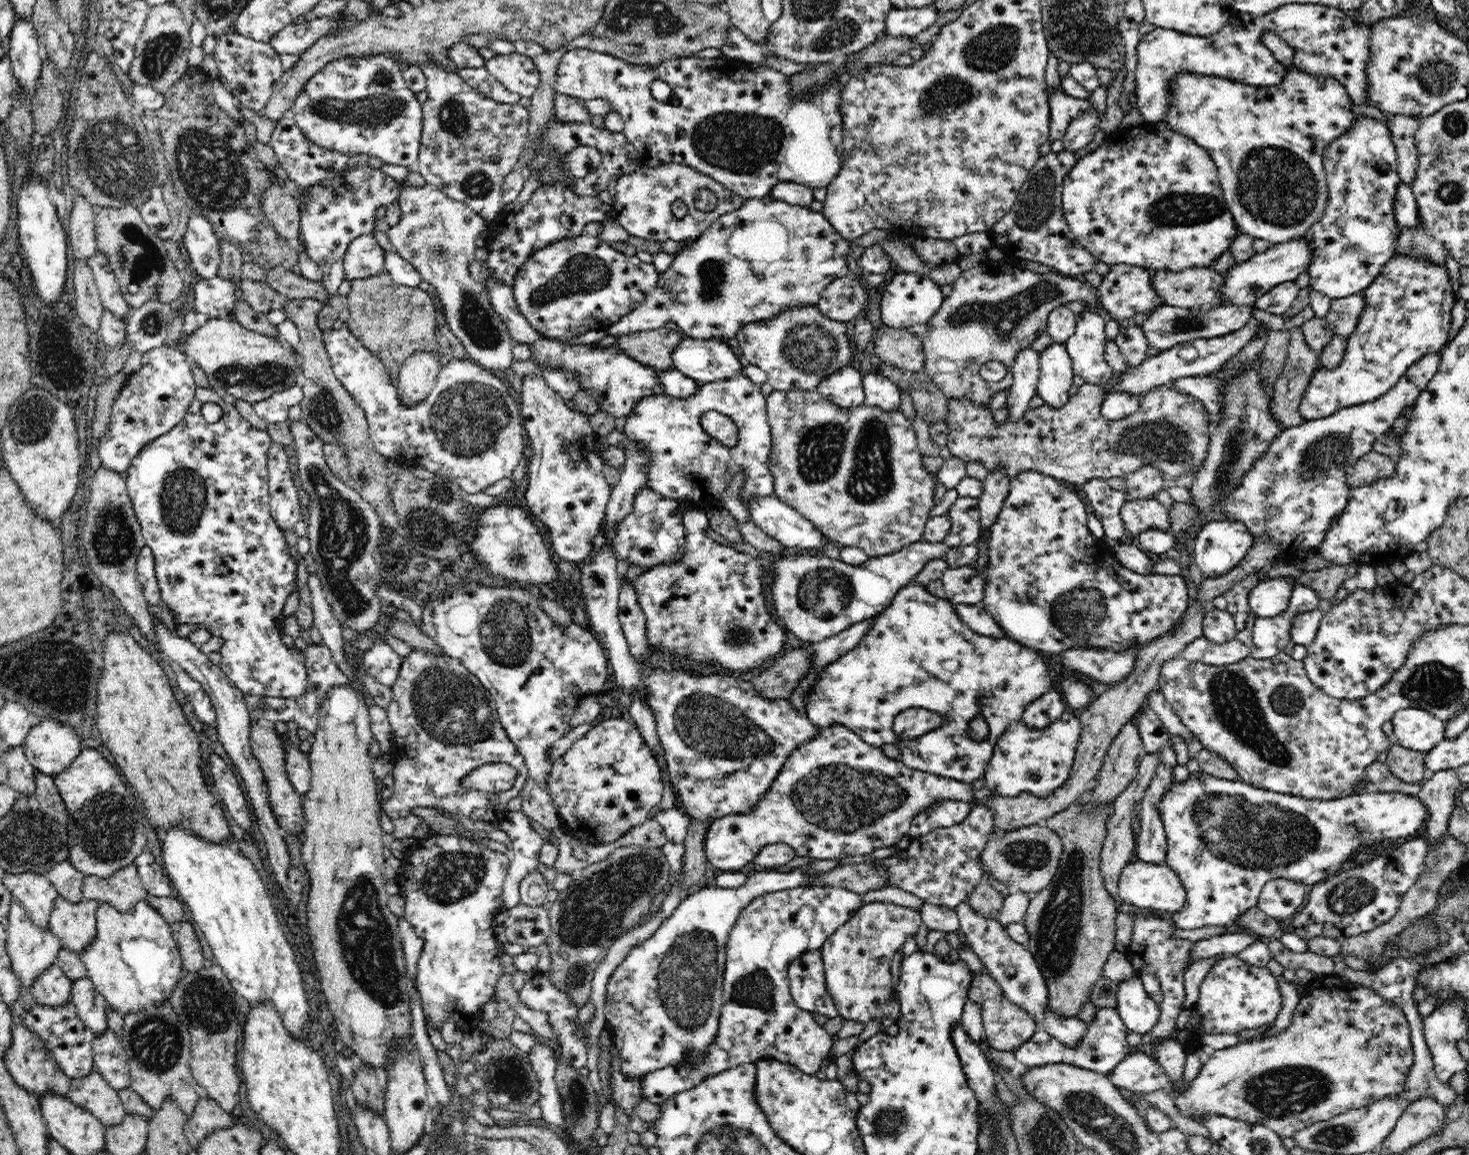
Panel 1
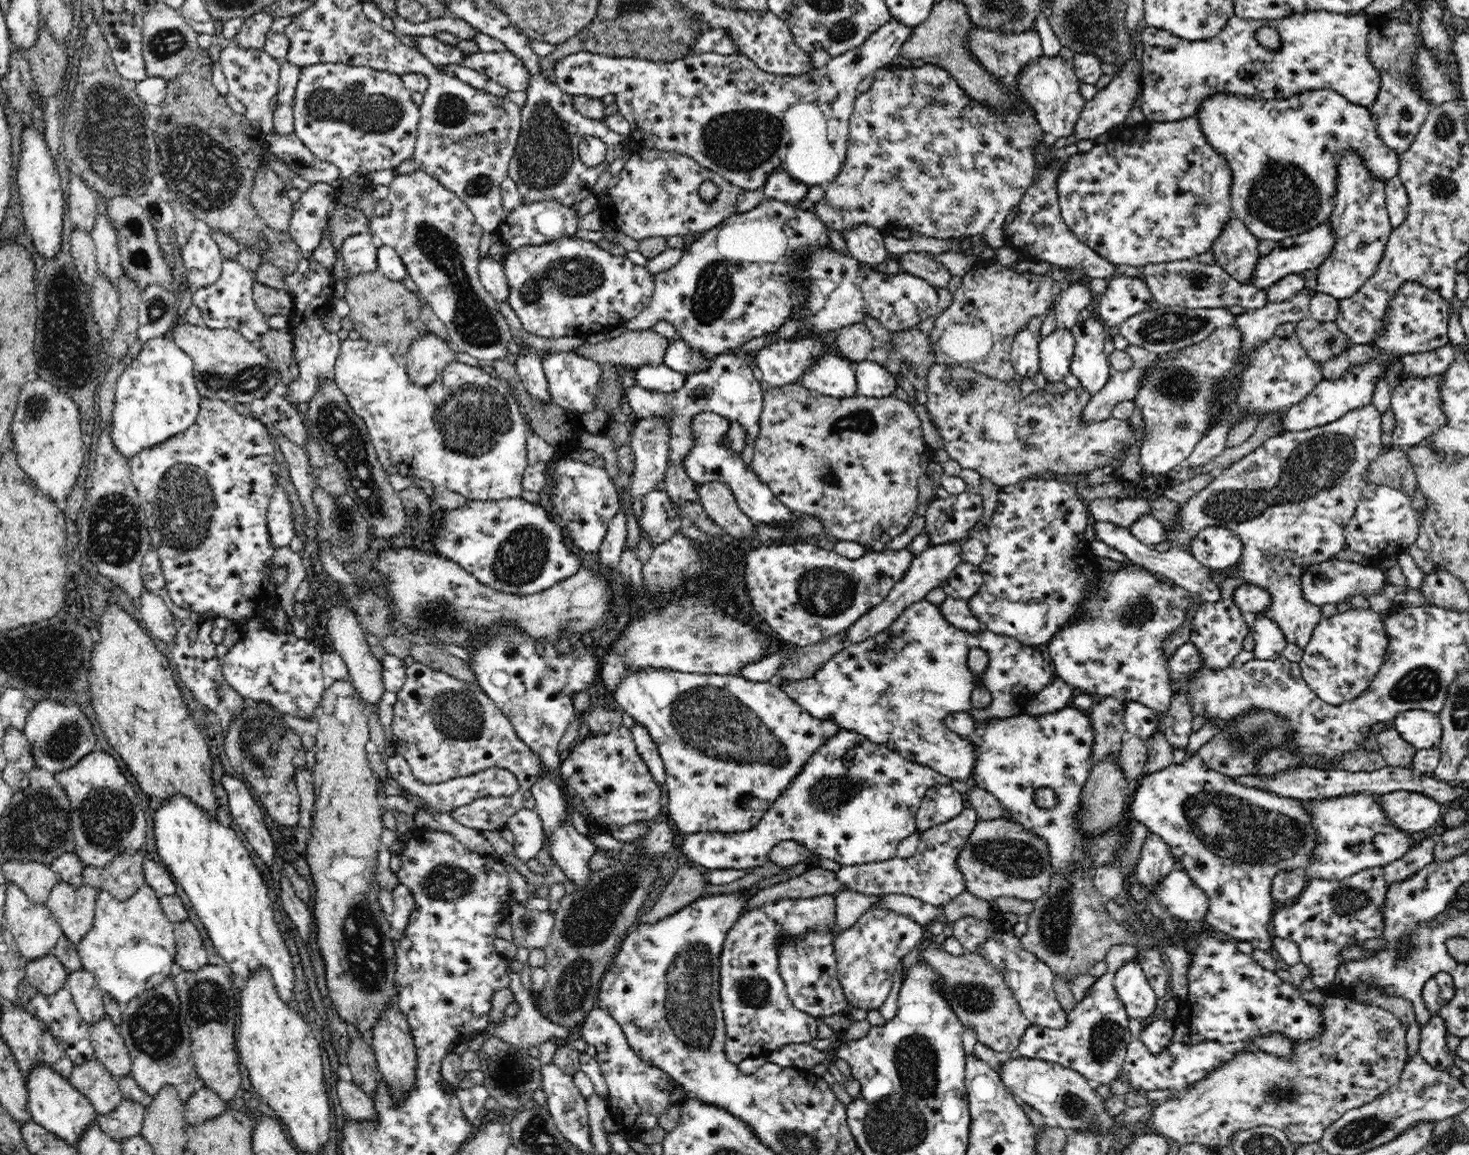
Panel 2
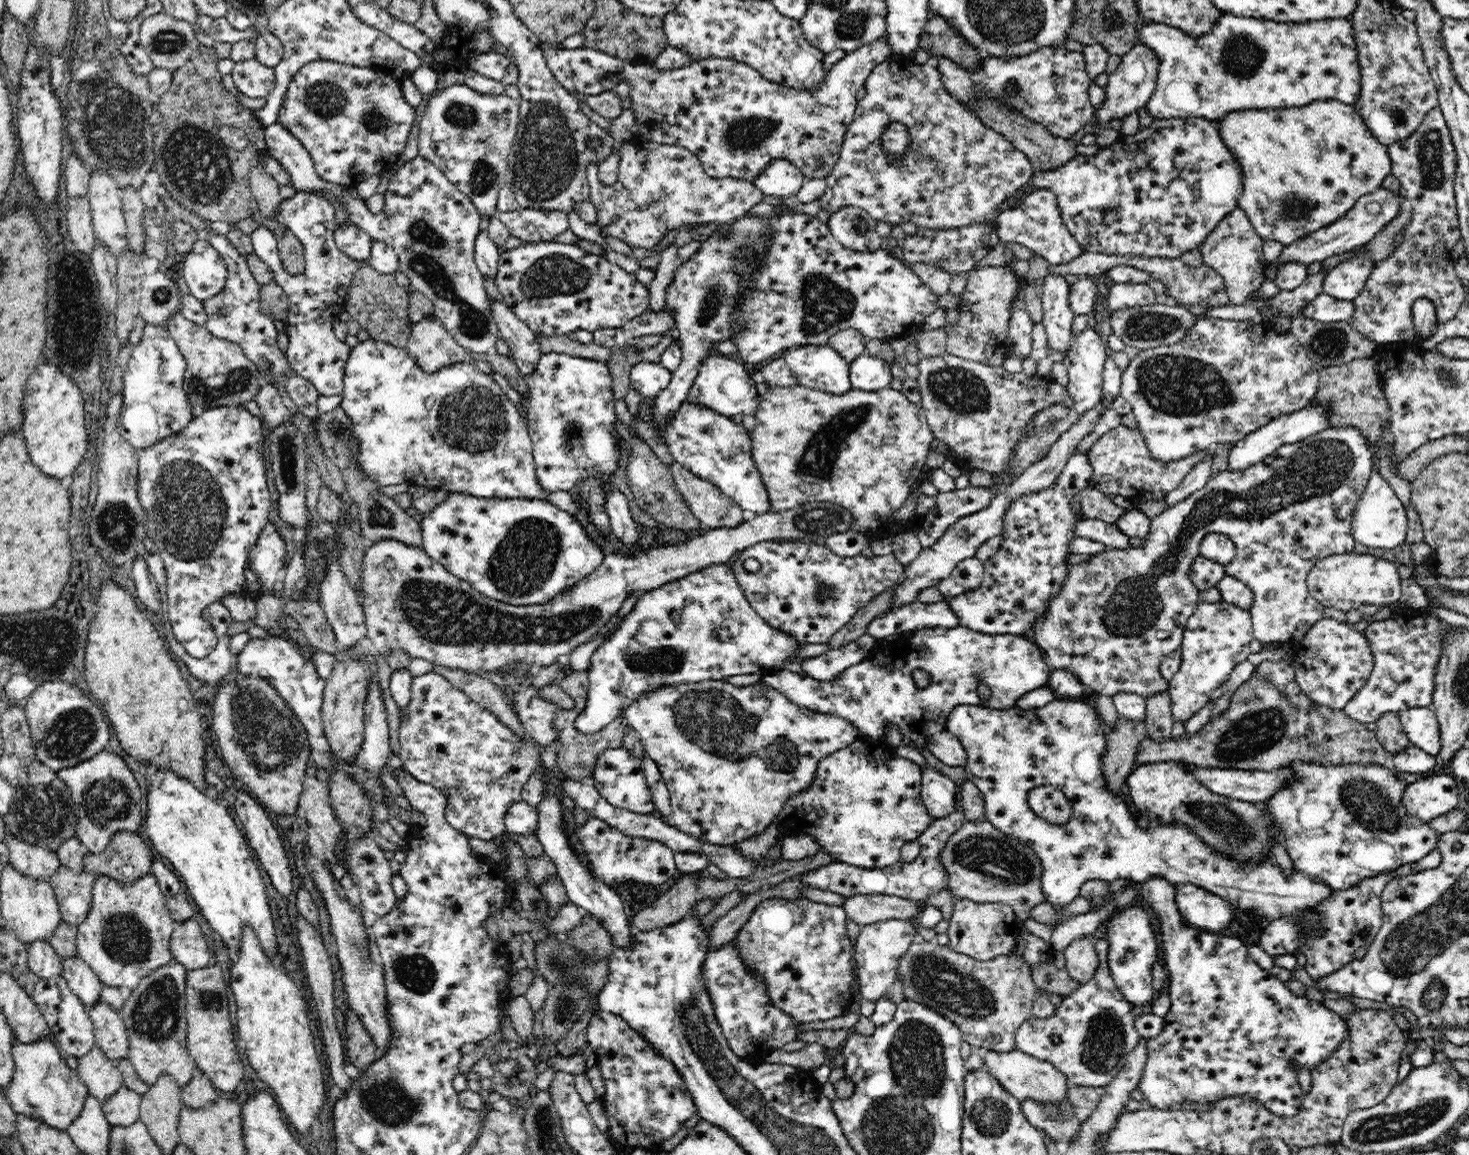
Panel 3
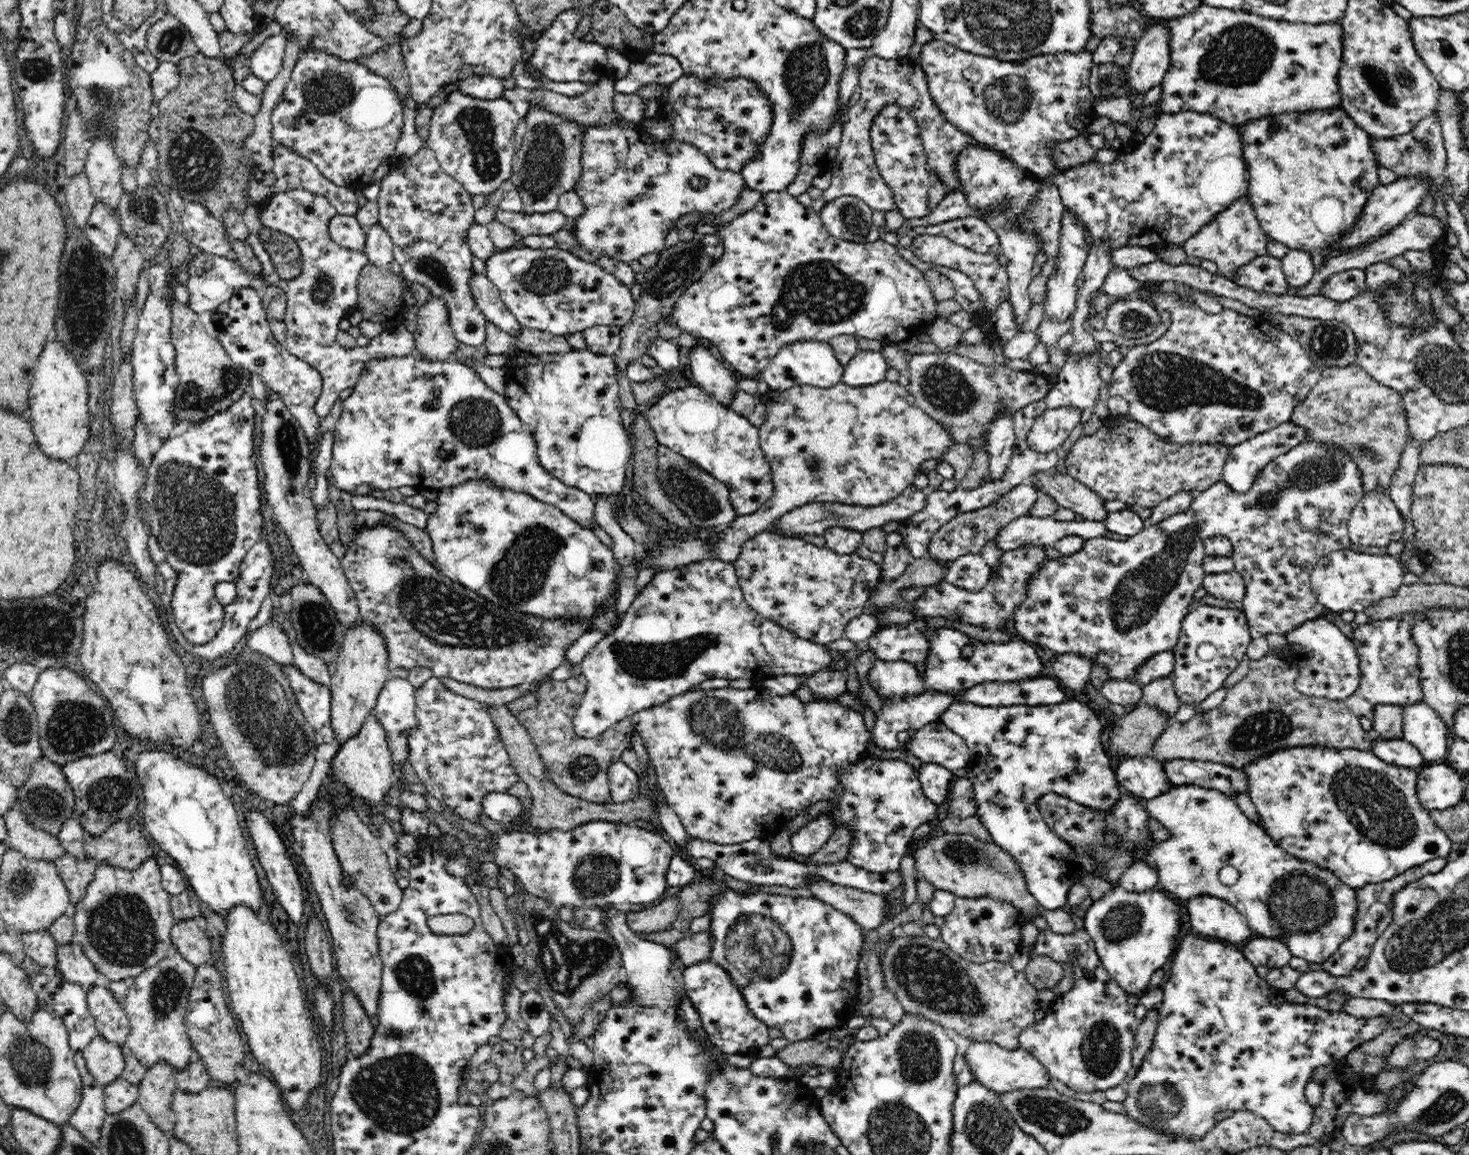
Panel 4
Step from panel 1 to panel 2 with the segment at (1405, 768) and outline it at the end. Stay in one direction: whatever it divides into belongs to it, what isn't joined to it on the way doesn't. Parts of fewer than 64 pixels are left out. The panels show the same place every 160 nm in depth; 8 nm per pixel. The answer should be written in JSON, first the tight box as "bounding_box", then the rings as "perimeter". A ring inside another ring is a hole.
{"bounding_box":[1376,722,1417,769],"perimeter":[[[1388,722],[1387,725],[1376,733],[1379,752],[1385,758],[1387,766],[1412,769],[1412,761],[1417,750],[1402,739],[1392,722]]]}

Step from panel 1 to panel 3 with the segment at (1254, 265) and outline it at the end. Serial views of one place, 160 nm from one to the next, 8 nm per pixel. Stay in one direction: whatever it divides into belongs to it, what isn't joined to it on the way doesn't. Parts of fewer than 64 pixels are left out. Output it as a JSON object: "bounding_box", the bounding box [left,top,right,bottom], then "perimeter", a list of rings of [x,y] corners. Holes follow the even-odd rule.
{"bounding_box":[1274,187,1402,270],"perimeter":[[[1384,187],[1360,196],[1356,200],[1356,204],[1353,204],[1353,207],[1342,218],[1338,218],[1336,222],[1328,224],[1329,226],[1284,247],[1280,258],[1274,262],[1276,270],[1281,267],[1281,264],[1290,261],[1300,262],[1300,264],[1308,266],[1313,262],[1322,262],[1326,258],[1330,258],[1330,256],[1344,254],[1344,252],[1367,245],[1386,224],[1392,222],[1400,214],[1400,204],[1402,204],[1400,198],[1400,195],[1396,195],[1396,193],[1392,193],[1392,191]]]}

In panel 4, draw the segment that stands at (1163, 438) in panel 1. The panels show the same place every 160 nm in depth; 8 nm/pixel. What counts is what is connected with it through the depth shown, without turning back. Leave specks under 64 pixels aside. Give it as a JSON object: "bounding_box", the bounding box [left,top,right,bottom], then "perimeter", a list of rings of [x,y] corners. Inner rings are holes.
{"bounding_box":[907,352,1054,450],"perimeter":[[[950,352],[910,354],[907,356],[907,362],[910,371],[908,389],[915,398],[915,403],[950,433],[953,443],[966,443],[974,450],[982,446],[983,434],[986,434],[990,422],[997,417],[998,413],[1008,409],[1010,413],[1014,414],[1017,410],[1042,400],[1054,384],[1050,376],[1039,371],[1016,372],[1002,364],[984,366],[974,359]]]}

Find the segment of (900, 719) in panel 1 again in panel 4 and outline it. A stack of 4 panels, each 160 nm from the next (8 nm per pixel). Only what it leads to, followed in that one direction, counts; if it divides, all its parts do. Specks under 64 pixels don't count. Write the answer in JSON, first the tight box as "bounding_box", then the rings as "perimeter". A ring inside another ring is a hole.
{"bounding_box":[939,699,1358,964],"perimeter":[[[1075,699],[1062,704],[978,706],[971,702],[954,702],[939,721],[966,741],[969,750],[967,779],[972,781],[977,804],[976,815],[986,826],[992,840],[1006,850],[1024,875],[1028,892],[1044,909],[1056,910],[1067,904],[1067,894],[1073,884],[1084,876],[1101,878],[1098,859],[1076,853],[1053,832],[1040,813],[1036,800],[1048,792],[1074,800],[1104,815],[1118,802],[1122,789],[1118,786],[1114,765],[1102,747],[1102,716],[1097,707]],[[1172,785],[1164,794],[1160,797],[1153,798],[1153,800],[1148,801],[1148,809],[1150,816],[1153,816],[1162,823],[1162,826],[1166,827],[1166,830],[1171,832],[1171,837],[1166,841],[1161,841],[1159,843],[1150,846],[1150,848],[1138,848],[1135,858],[1137,860],[1134,862],[1144,862],[1152,867],[1156,867],[1158,871],[1158,883],[1163,890],[1167,890],[1170,894],[1180,897],[1181,899],[1194,898],[1194,896],[1214,896],[1216,898],[1221,898],[1224,901],[1228,901],[1242,916],[1246,919],[1248,926],[1251,930],[1256,932],[1257,936],[1264,938],[1271,938],[1272,940],[1278,940],[1284,942],[1289,946],[1292,956],[1302,957],[1309,963],[1314,962],[1314,964],[1322,964],[1326,962],[1326,958],[1330,958],[1338,948],[1340,948],[1342,942],[1346,942],[1352,932],[1354,932],[1354,918],[1358,914],[1358,901],[1356,901],[1356,889],[1346,886],[1346,883],[1342,883],[1342,879],[1336,877],[1332,871],[1324,869],[1316,864],[1310,863],[1308,860],[1299,860],[1294,856],[1282,850],[1271,836],[1258,825],[1254,823],[1252,819],[1249,819],[1237,802],[1230,796],[1218,791],[1216,789],[1202,788],[1198,785]],[[1224,866],[1234,866],[1239,872],[1239,877],[1237,883],[1233,885],[1226,885],[1218,879],[1218,872]]]}

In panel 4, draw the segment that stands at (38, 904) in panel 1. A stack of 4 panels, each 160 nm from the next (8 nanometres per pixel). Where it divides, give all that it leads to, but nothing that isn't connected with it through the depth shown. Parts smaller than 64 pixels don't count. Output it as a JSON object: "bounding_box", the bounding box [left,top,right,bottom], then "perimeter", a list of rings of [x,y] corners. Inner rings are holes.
{"bounding_box":[3,800,64,861],"perimeter":[[[18,800],[3,817],[8,831],[7,846],[26,855],[26,860],[54,861],[64,854],[64,847],[57,839],[57,835],[34,827],[20,809]]]}

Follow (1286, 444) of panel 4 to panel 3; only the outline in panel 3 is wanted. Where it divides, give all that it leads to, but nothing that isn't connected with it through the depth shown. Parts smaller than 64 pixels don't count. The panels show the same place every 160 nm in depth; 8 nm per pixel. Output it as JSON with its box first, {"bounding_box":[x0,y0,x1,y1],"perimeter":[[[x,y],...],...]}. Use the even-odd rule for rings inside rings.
{"bounding_box":[1227,404,1329,472],"perimeter":[[[1316,404],[1316,406],[1306,406],[1296,412],[1290,414],[1282,414],[1278,418],[1274,418],[1272,422],[1258,428],[1254,432],[1247,434],[1242,440],[1235,442],[1228,454],[1227,470],[1238,472],[1238,470],[1246,470],[1258,462],[1262,462],[1266,456],[1274,454],[1280,446],[1286,444],[1294,444],[1300,442],[1304,438],[1308,438],[1313,434],[1318,434],[1327,426],[1327,414],[1329,413],[1329,406],[1327,404]]]}

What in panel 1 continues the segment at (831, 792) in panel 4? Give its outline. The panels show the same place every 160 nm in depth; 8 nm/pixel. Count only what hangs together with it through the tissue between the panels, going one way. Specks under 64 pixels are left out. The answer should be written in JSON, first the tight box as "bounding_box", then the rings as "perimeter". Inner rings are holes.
{"bounding_box":[581,440,820,821],"perimeter":[[[627,440],[625,450],[624,471],[618,484],[611,490],[611,496],[605,510],[607,526],[616,526],[624,522],[624,518],[632,512],[634,496],[638,490],[648,487],[646,466],[650,466],[652,455],[640,441]],[[604,545],[593,560],[581,568],[581,584],[586,609],[590,618],[590,629],[596,634],[612,666],[614,683],[626,694],[641,692],[643,700],[652,709],[656,718],[657,733],[661,742],[668,774],[676,789],[677,805],[686,811],[692,821],[711,818],[716,820],[728,814],[748,814],[758,800],[768,792],[774,778],[780,774],[786,758],[792,750],[810,742],[820,728],[816,727],[805,712],[799,712],[788,699],[762,697],[752,681],[742,680],[731,674],[715,672],[698,675],[672,668],[654,668],[640,665],[630,654],[627,639],[619,622],[619,592],[616,555],[610,545]]]}

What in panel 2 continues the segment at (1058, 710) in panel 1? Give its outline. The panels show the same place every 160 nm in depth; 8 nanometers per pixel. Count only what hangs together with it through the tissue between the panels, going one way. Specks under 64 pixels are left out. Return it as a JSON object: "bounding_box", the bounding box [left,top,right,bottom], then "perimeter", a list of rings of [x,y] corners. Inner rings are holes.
{"bounding_box":[1025,676,1074,716],"perimeter":[[[1057,676],[1026,704],[1025,713],[1040,716],[1046,712],[1058,712],[1072,705],[1074,688]]]}

